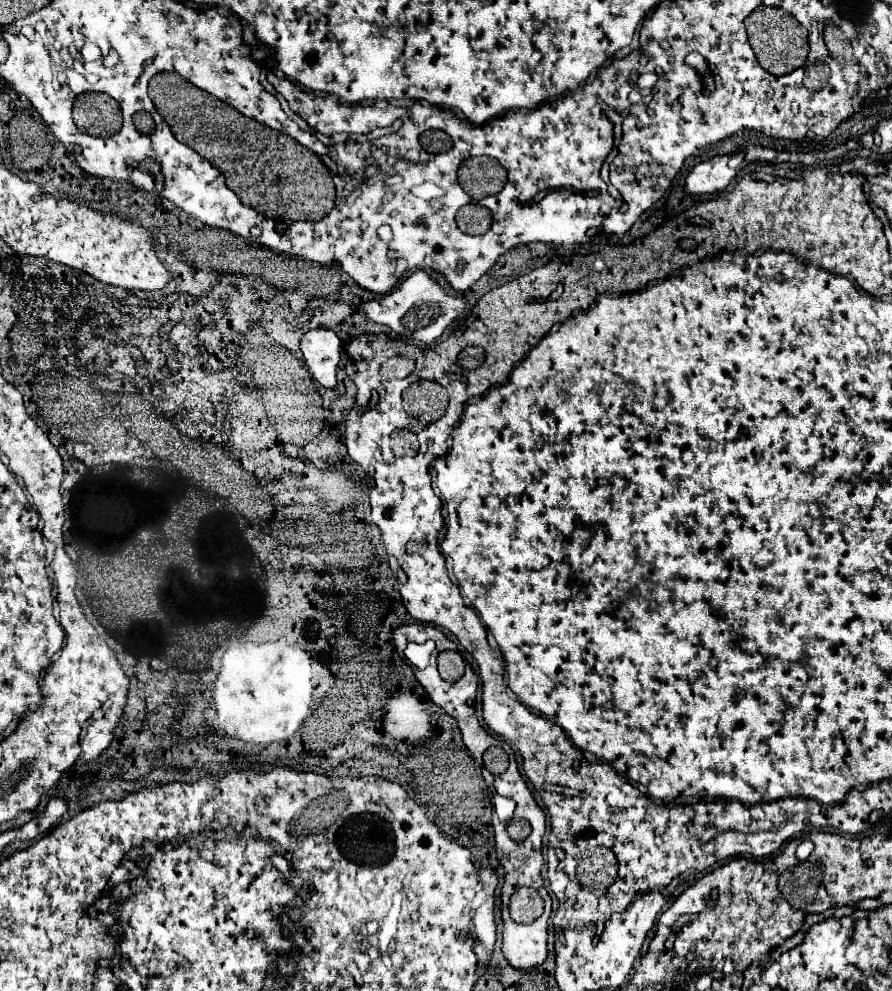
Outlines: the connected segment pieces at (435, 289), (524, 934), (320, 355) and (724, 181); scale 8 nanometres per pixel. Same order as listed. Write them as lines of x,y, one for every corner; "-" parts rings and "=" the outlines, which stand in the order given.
414,271
400,287
392,289
386,295
380,295
378,299
366,301
364,311
366,315
382,325
388,325
392,331
404,337
414,337
424,343
434,343
446,327
466,309
466,299
448,295
436,279
432,279
426,271
=
545,889
538,891
544,899
544,912
530,925
518,925
510,917
504,917
502,925
502,953
516,969
532,969
542,965
548,956
547,941
552,900
=
314,329
302,337
300,345
312,377
328,389
336,389
336,369
340,361
340,339
330,329
=
716,155
704,163
698,163
686,179
686,191
694,195
716,193
728,187
736,169
728,167
728,155

